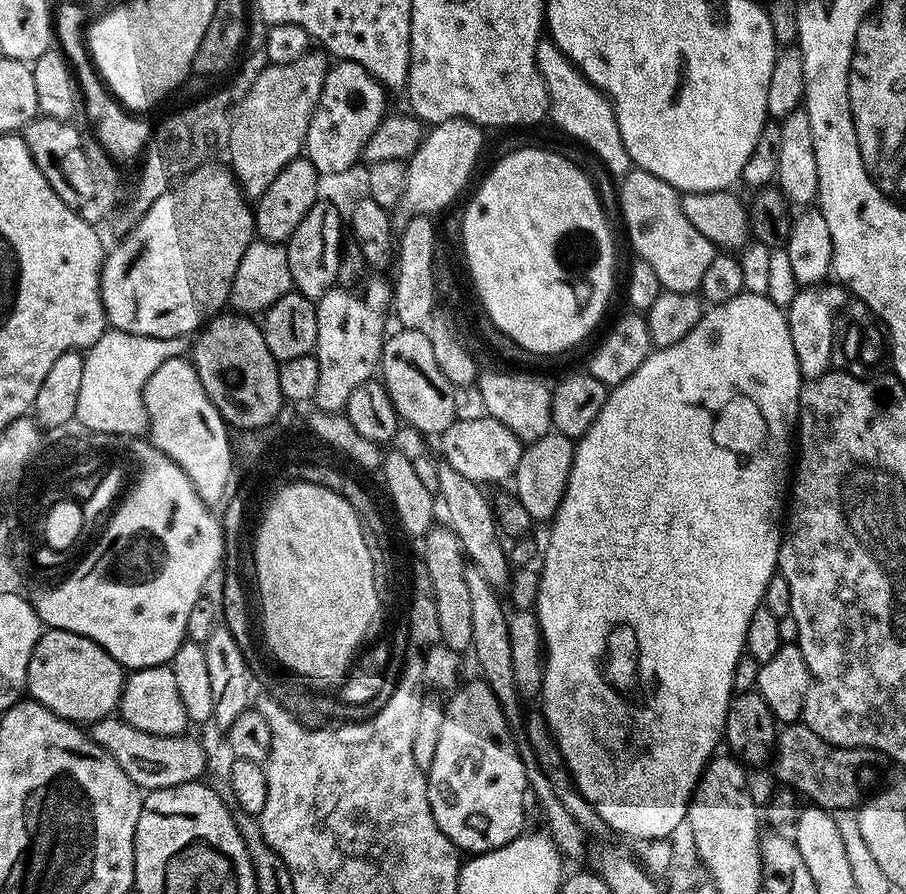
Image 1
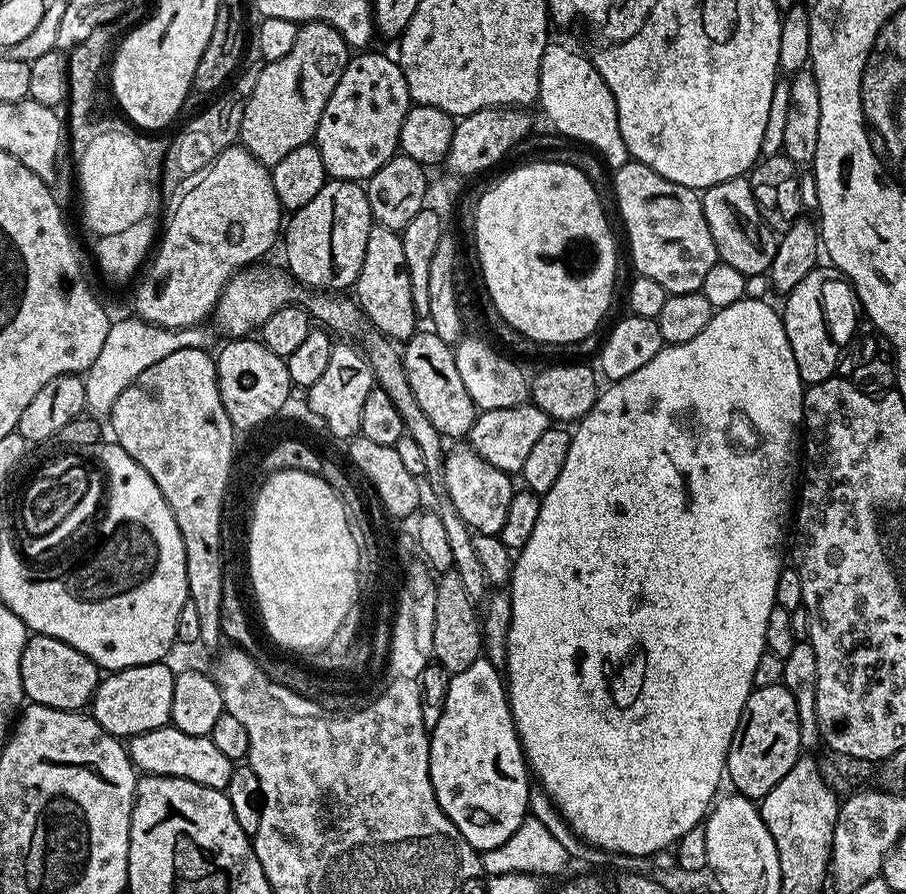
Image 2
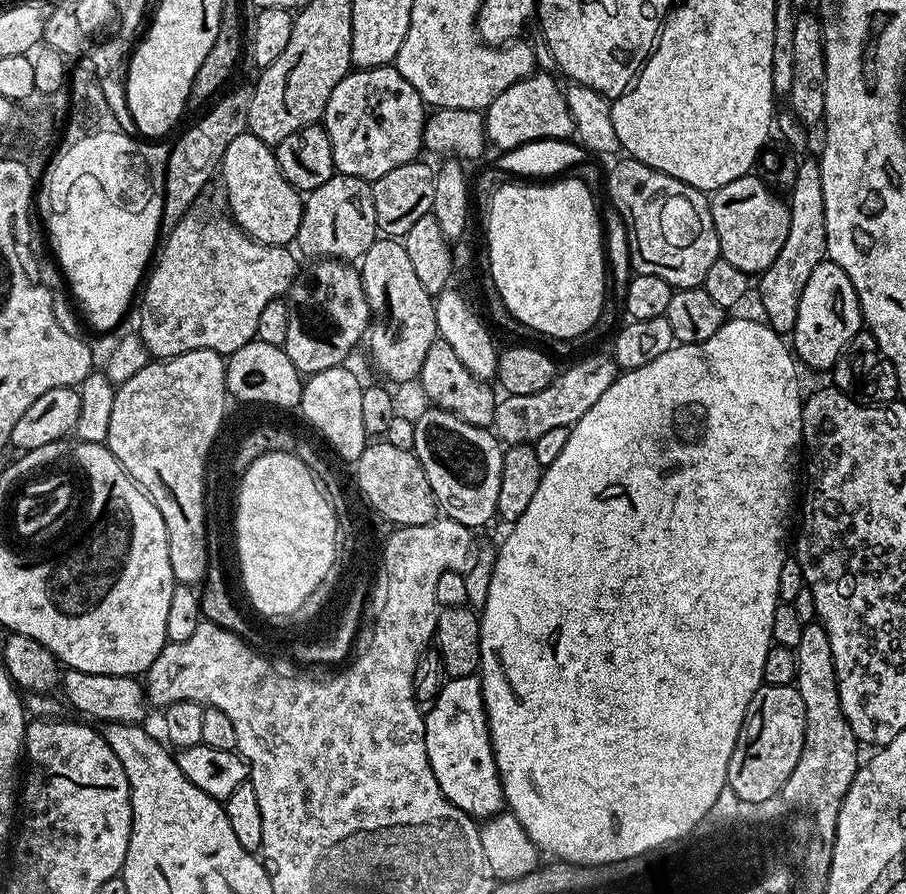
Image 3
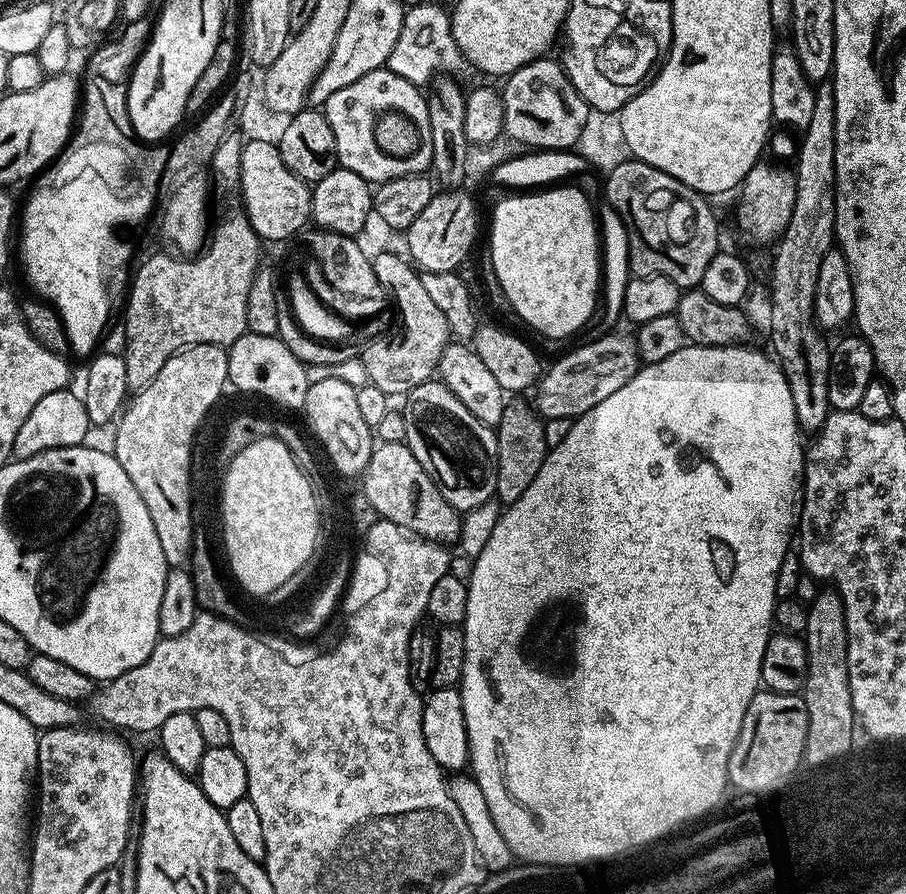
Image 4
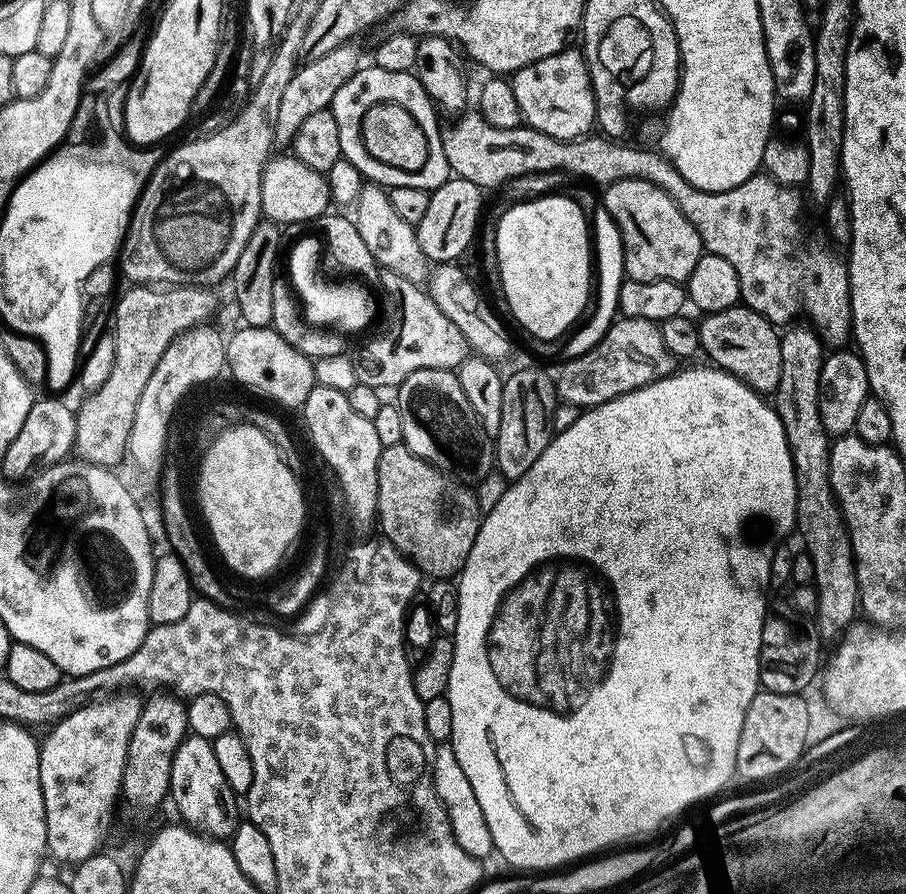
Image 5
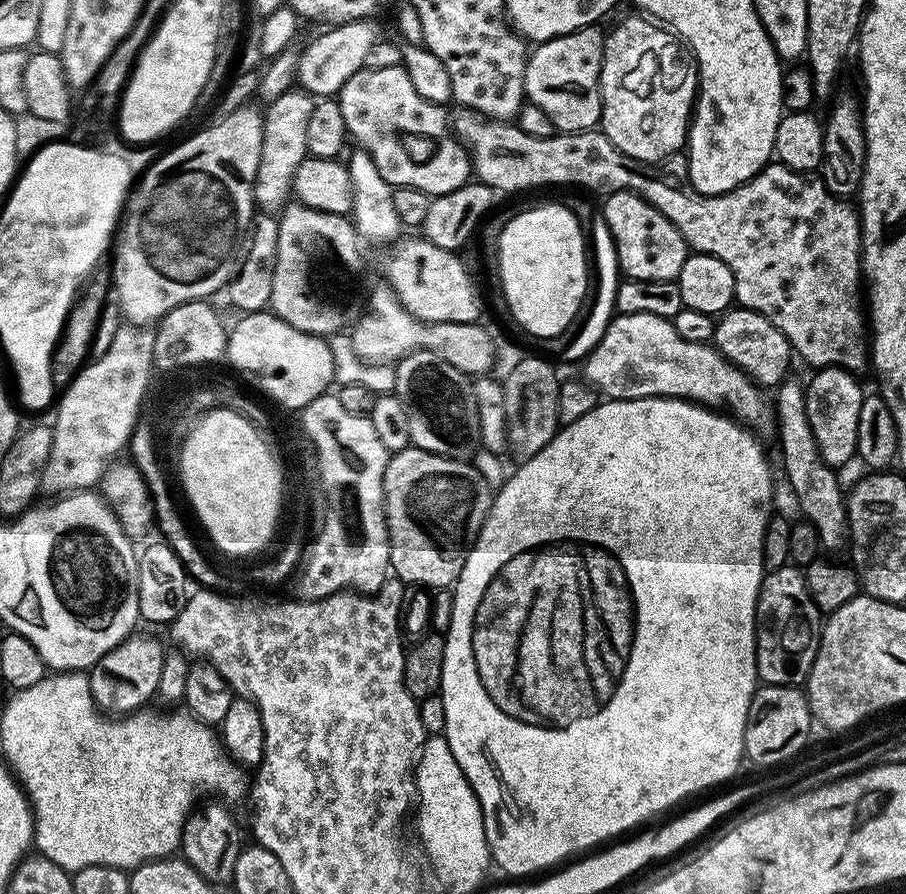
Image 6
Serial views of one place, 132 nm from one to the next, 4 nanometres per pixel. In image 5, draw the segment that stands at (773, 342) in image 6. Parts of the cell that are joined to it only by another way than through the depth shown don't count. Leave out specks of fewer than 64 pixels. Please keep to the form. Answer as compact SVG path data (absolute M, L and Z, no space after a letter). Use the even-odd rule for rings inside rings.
M737 306L709 312L699 321L700 347L713 365L744 381L761 394L775 393L782 378L781 333L753 308Z

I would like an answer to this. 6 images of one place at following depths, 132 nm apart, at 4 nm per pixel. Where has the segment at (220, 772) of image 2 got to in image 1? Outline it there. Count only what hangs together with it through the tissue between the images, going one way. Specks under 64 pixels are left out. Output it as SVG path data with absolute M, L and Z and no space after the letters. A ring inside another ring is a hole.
M109 718L106 720L97 720L91 725L90 735L94 743L102 746L102 750L106 750L106 754L110 754L110 758L114 758L114 762L118 762L118 766L122 766L124 774L136 783L137 788L141 790L151 790L153 788L169 788L170 786L178 786L179 784L191 784L199 781L200 776L204 772L204 767L208 764L208 756L204 753L204 748L196 740L191 740L191 735L183 736L155 736L154 734L146 734L142 730L138 730L134 726L125 724L119 718Z

